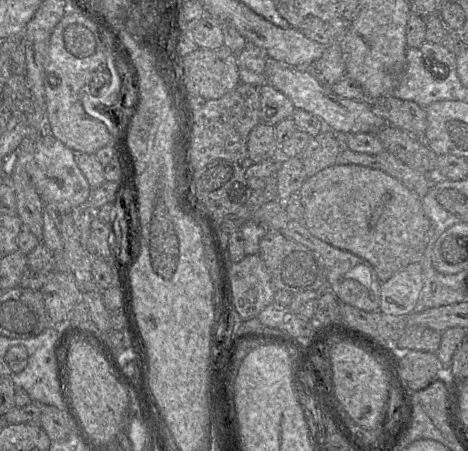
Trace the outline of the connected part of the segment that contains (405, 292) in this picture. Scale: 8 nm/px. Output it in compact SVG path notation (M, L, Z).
M415 262L381 282L379 311L396 317L413 313L419 307L422 288L422 264Z

